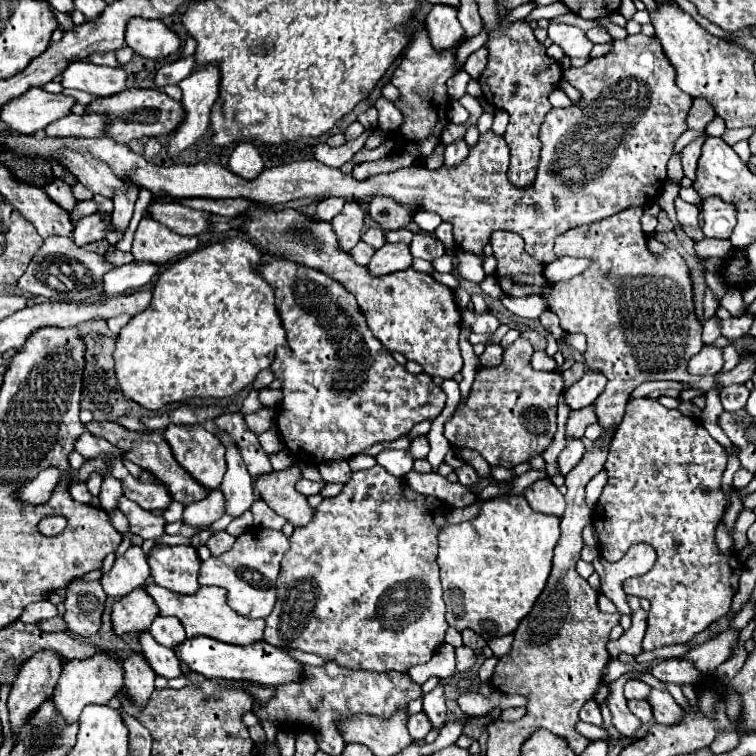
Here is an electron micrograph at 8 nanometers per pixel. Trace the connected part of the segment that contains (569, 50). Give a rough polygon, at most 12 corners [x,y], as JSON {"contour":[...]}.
{"contour":[[551,21],[549,39],[565,55],[589,59],[593,43],[581,29]]}

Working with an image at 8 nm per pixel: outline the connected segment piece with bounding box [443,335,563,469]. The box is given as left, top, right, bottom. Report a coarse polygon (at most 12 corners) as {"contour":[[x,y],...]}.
{"contour":[[523,335],[445,423],[453,449],[513,469],[557,431],[561,373]]}

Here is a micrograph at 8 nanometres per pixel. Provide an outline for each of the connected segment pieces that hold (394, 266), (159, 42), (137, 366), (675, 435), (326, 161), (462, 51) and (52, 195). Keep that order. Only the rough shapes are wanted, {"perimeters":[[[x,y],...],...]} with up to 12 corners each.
{"perimeters":[[[385,243],[367,269],[389,275],[411,267],[405,243]],[[129,21],[125,41],[147,59],[181,49],[163,21]],[[233,235],[159,275],[115,343],[149,411],[231,397],[287,339]],[[627,403],[593,511],[599,553],[657,551],[623,583],[645,651],[729,611],[725,449],[697,419]],[[376,129],[366,130],[359,139],[341,147],[317,143],[315,159],[327,167],[339,169],[364,146]],[[487,32],[466,40],[456,53],[458,68],[471,53],[485,45]],[[53,179],[43,191],[73,213],[77,199],[63,179]]]}

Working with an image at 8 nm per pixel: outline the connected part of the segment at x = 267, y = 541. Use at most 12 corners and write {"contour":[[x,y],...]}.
{"contour":[[251,529],[201,563],[199,585],[227,591],[243,617],[275,605],[281,531]]}

